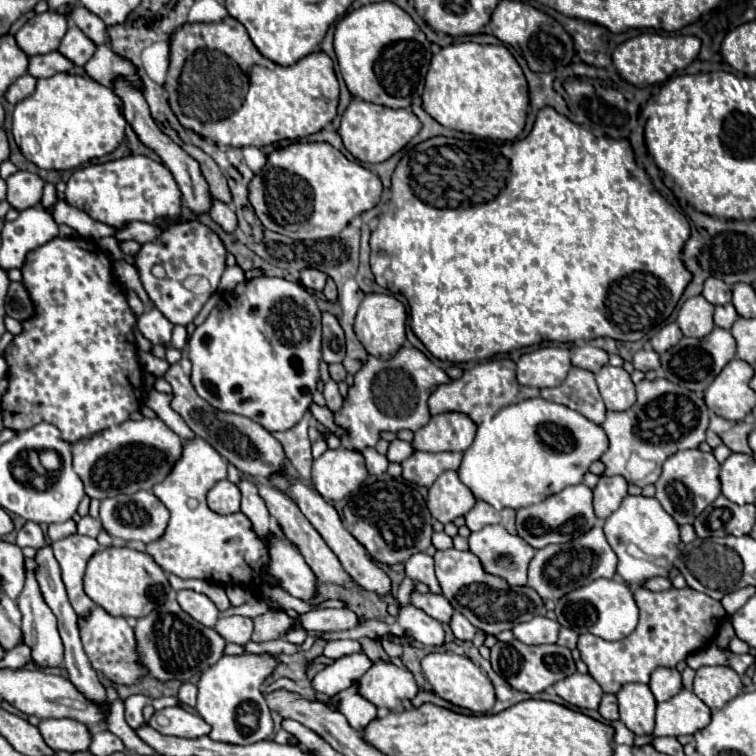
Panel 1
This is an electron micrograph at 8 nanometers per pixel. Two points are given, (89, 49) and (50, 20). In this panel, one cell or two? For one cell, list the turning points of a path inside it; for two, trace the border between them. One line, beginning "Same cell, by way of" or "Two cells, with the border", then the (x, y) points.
Two cells, with the border (58, 50), (59, 45), (61, 44), (61, 41), (63, 40), (63, 37), (65, 36), (67, 29), (69, 28), (70, 22)

